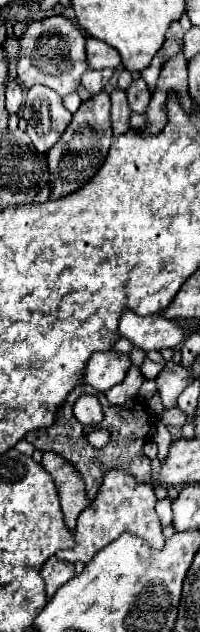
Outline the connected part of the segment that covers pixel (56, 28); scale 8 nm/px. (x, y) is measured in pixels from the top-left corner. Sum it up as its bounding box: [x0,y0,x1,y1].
[18,16,88,96]

